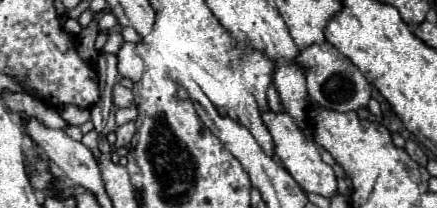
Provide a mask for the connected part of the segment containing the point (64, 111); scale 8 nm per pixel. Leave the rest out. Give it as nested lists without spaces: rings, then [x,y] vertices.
[[[62,106],[58,110],[58,114],[68,122],[68,124],[84,124],[90,120],[90,110],[86,108],[78,108],[78,106]]]

